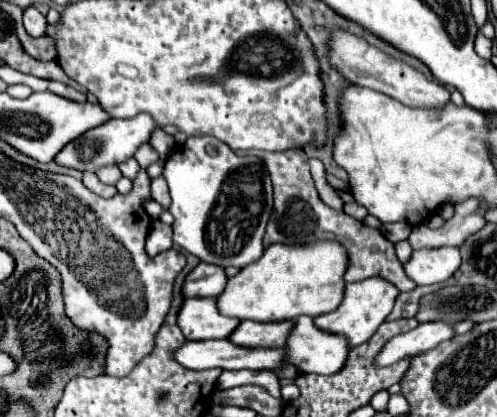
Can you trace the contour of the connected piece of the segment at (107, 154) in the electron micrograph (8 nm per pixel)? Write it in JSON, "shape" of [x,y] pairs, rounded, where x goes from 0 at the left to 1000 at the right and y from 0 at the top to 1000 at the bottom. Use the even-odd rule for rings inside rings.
{"shape":[[[280,271],[268,285],[219,285],[215,295],[183,309],[179,319],[167,319],[167,329],[155,329],[139,348],[131,348],[111,386],[119,396],[151,400],[159,410],[195,410],[207,396],[235,396],[268,376],[288,343],[300,343],[312,309],[320,309],[320,300],[312,300],[308,281],[296,271]]]}

